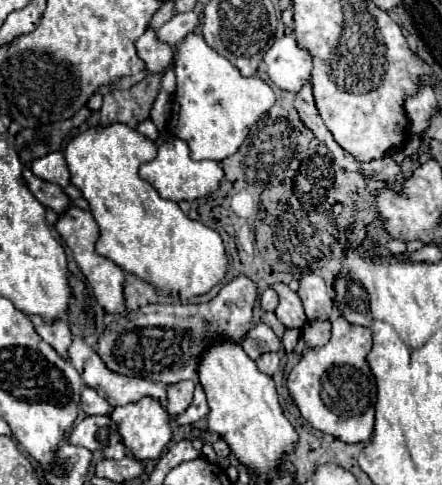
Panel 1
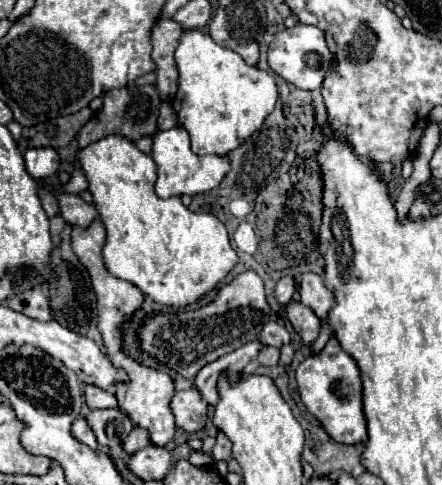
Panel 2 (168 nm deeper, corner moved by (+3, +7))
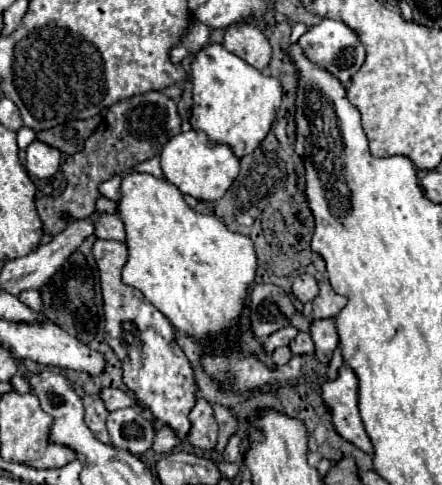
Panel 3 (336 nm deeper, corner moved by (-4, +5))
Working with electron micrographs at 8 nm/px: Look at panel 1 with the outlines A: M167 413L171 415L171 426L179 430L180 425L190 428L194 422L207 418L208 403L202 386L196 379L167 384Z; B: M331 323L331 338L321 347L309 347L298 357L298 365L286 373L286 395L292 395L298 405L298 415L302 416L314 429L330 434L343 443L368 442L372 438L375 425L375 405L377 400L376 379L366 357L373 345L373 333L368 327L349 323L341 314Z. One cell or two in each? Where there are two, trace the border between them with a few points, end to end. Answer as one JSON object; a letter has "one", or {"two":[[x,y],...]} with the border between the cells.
{"A":{"two":[[197,382],[186,408],[171,418]]},"B":"one"}

